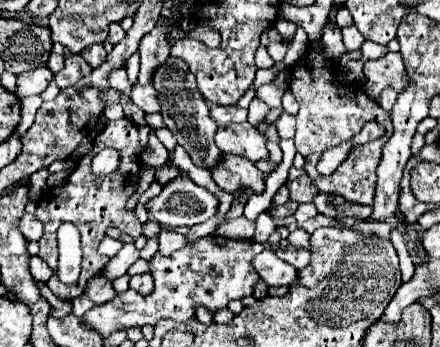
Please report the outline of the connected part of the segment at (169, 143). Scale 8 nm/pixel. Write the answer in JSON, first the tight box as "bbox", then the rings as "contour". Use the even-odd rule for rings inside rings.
{"bbox":[154,128,178,152],"contour":[[[158,128],[154,134],[156,134],[156,138],[166,146],[166,150],[168,150],[168,152],[172,152],[172,150],[174,150],[174,146],[178,144],[178,142],[176,142],[176,138],[174,138],[174,134],[172,134],[168,128]]]}

